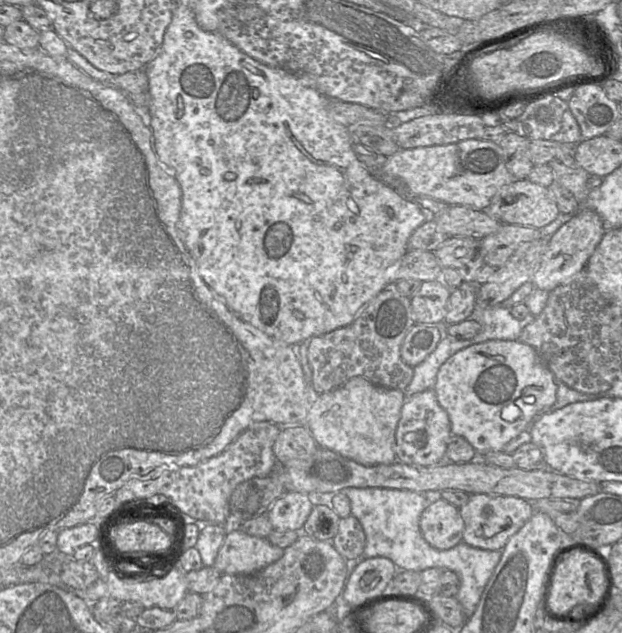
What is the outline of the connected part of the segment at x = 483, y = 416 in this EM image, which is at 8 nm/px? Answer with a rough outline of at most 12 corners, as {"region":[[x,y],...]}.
{"region":[[520,340],[448,358],[434,392],[452,435],[503,451],[555,403]]}

